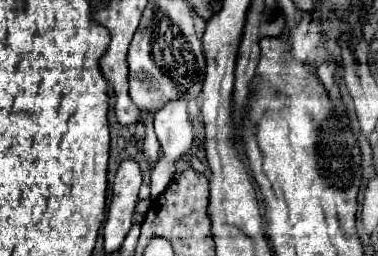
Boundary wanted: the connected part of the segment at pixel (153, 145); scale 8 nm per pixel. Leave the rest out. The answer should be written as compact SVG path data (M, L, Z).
M153 112L145 118L145 140L143 140L143 154L147 162L157 162L159 158L159 142L153 132Z

